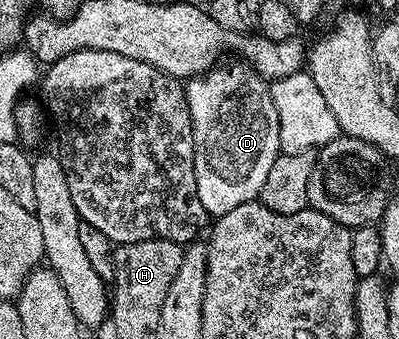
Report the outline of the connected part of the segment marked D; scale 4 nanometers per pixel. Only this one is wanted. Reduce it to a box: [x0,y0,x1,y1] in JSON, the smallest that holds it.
[185,63,281,217]

